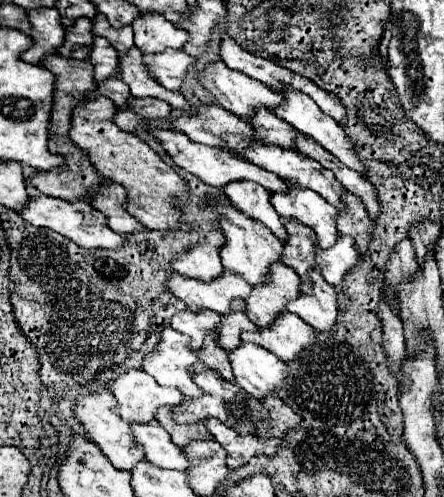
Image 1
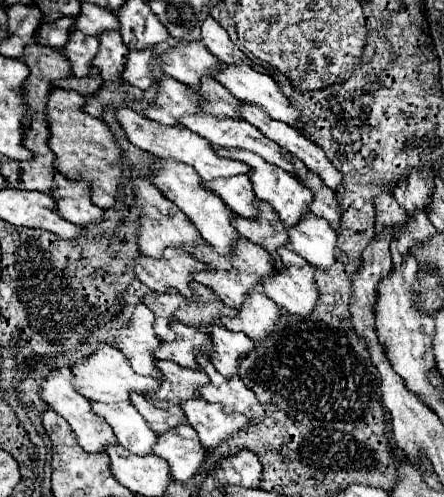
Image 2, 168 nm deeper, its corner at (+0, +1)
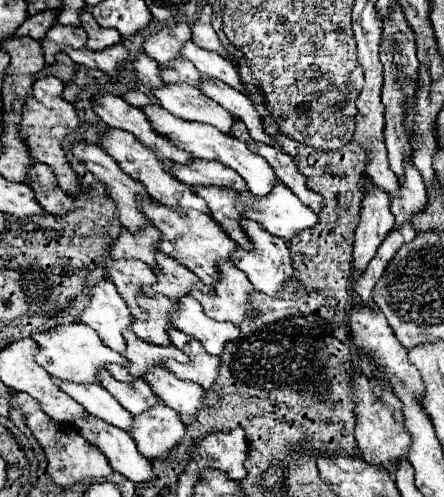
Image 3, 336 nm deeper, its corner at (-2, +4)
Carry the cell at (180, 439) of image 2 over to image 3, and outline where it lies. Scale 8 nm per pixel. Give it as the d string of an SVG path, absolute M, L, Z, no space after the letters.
M161 402L133 416L131 436L137 444L137 450L149 460L169 460L171 450L177 446L177 440L181 440L183 434L185 426L177 412Z

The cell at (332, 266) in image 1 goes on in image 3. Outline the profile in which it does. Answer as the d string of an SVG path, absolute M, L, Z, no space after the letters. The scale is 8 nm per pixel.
M275 184L273 192L269 192L269 196L253 196L249 190L239 192L239 196L235 198L235 204L239 208L239 212L243 212L243 216L247 216L249 220L255 220L257 224L261 224L269 234L279 236L283 240L291 240L293 236L297 236L301 230L311 228L317 222L317 214L311 212L309 208L305 208L305 204L301 204L301 200L297 196L293 196L293 192L289 192L289 188L285 188L285 184Z

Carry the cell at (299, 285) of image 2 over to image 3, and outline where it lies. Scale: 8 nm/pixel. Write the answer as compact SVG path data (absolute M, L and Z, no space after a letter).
M243 218L241 228L245 228L245 234L249 236L249 240L253 244L253 250L237 248L237 252L233 252L231 262L237 268L241 268L241 272L245 272L245 276L249 276L249 282L253 284L253 288L257 288L257 290L261 290L261 292L265 292L269 296L275 296L293 274L291 258L289 258L289 246L285 244L285 240L265 232L257 222L251 222L251 220Z

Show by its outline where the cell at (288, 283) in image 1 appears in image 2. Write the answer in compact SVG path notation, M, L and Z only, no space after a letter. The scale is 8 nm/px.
M239 239L237 247L235 247L235 255L233 255L231 259L221 257L221 255L219 255L211 245L207 245L207 243L205 243L203 247L199 247L199 249L193 249L193 257L209 265L209 271L195 275L195 281L211 287L211 289L221 297L221 301L223 301L227 307L233 307L233 309L243 307L245 295L247 295L249 291L253 291L253 289L263 289L263 287L261 287L261 279L267 279L267 275L273 275L273 273L275 273L275 265L273 265L273 261L271 261L271 255L269 255L263 247L259 247L259 245L255 245L255 243L247 241L247 239Z

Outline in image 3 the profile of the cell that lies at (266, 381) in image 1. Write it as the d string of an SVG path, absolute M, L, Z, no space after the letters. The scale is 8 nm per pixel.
M191 294L177 300L177 310L169 314L169 320L177 330L195 336L213 356L221 356L225 344L239 336L237 326L205 316L201 304Z

